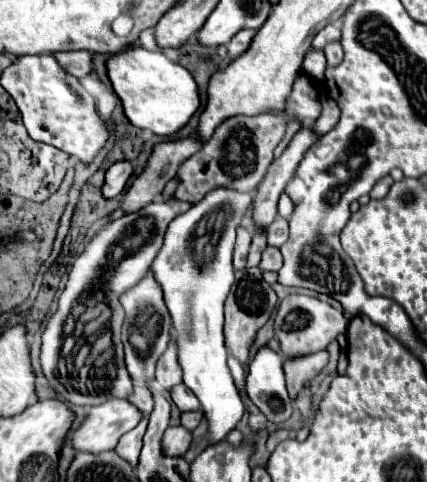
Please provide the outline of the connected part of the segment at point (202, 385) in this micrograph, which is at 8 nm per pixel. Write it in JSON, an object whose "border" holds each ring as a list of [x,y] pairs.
{"border":[[[211,191],[211,195],[169,225],[165,243],[151,265],[171,313],[173,339],[177,345],[177,361],[183,371],[183,383],[197,397],[203,419],[207,421],[207,445],[225,441],[245,413],[239,391],[227,367],[227,349],[223,343],[223,303],[235,281],[235,269],[231,263],[235,229],[249,207],[249,193]]]}

